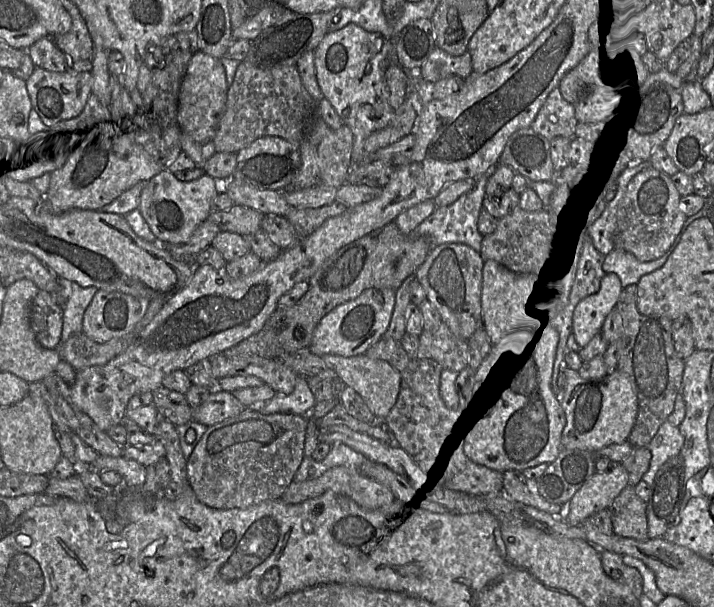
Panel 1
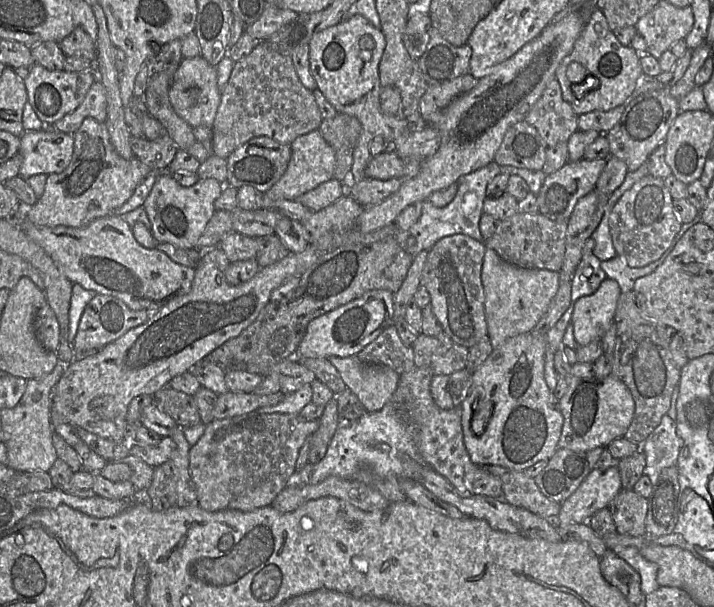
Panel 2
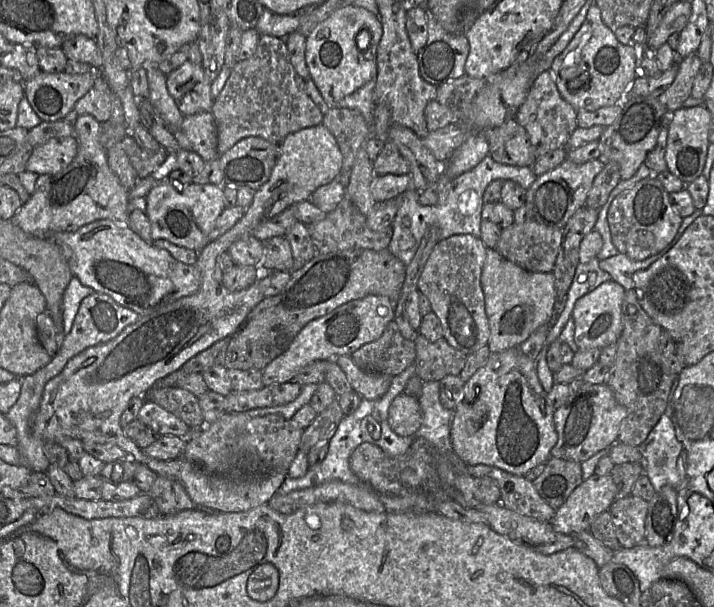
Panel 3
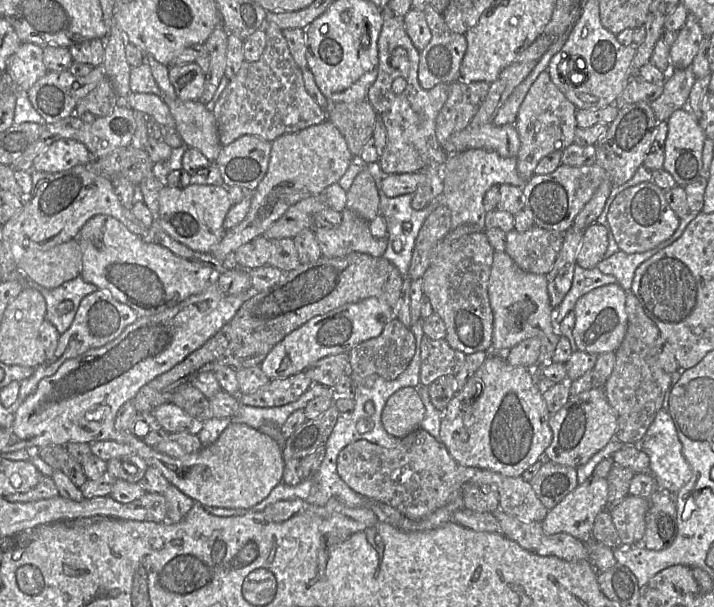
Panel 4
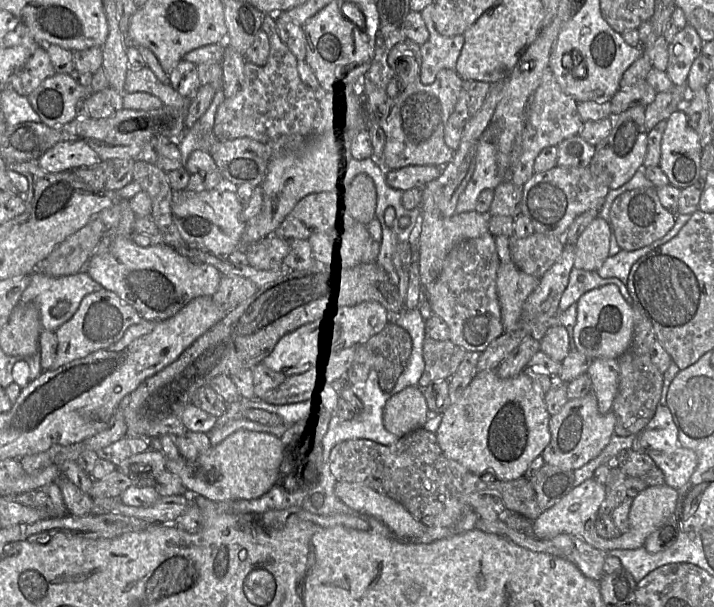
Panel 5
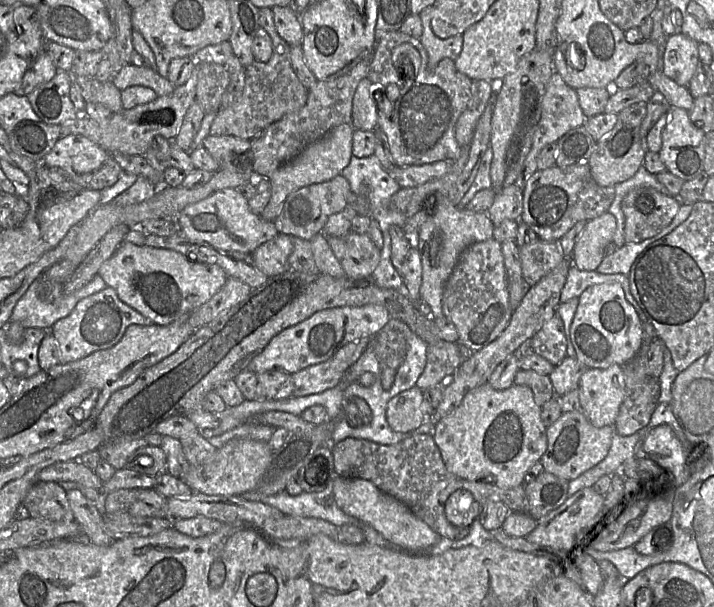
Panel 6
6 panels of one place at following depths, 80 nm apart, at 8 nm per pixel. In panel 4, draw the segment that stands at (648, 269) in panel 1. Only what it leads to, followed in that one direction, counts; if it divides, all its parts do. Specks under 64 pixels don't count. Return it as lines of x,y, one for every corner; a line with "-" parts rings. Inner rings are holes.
658,246
642,253
626,253
619,250
612,256
600,261
597,268
603,274
615,277
617,283
626,292
629,292
636,269
657,252

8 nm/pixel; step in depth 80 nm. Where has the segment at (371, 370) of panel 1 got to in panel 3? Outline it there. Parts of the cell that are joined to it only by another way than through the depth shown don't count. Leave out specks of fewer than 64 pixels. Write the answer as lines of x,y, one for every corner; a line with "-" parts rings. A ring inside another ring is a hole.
341,355
333,360
345,373
353,391
362,398
371,401
378,400
388,391
391,376
360,369
351,355

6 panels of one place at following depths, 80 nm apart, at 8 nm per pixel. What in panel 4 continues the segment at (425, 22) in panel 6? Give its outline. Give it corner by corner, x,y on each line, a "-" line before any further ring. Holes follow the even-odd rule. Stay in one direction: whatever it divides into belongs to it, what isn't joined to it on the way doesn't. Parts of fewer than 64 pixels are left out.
430,4
423,11
431,30
431,40
420,52
418,79
423,89
431,89
437,84
451,84
460,78
460,66
467,49
465,34
452,32
446,25
443,15
437,12

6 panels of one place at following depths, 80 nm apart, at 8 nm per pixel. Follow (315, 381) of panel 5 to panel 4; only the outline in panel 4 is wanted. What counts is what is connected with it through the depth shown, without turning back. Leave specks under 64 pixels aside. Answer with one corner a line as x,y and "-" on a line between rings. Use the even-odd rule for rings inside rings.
304,373
270,382
250,394
239,394
241,404
253,407
278,407
298,400
312,385
313,381

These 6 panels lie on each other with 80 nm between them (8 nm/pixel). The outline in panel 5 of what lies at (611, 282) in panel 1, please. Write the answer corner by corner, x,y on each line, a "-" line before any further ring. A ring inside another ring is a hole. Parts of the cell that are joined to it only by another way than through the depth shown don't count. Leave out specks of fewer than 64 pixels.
607,284
583,294
577,302
577,319
573,337
578,352
594,359
618,359
629,347
633,335
633,305
622,296
615,284

